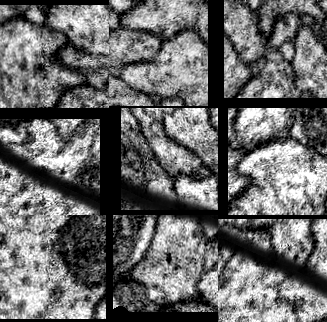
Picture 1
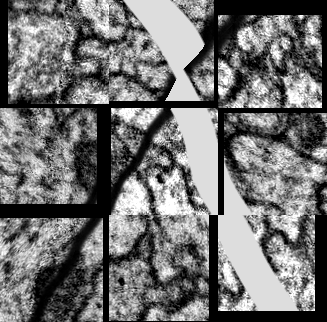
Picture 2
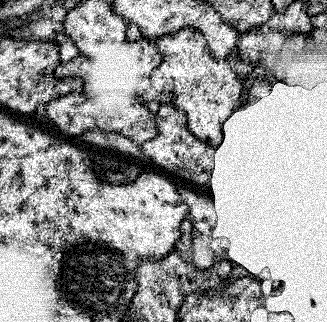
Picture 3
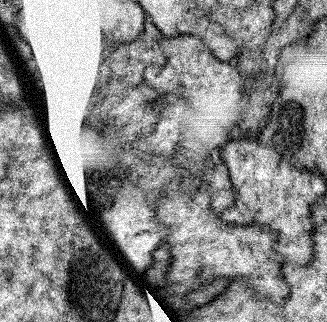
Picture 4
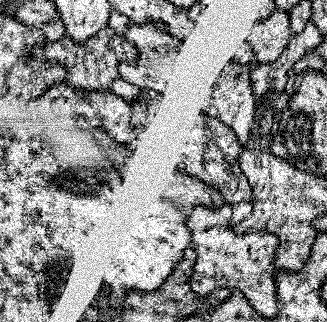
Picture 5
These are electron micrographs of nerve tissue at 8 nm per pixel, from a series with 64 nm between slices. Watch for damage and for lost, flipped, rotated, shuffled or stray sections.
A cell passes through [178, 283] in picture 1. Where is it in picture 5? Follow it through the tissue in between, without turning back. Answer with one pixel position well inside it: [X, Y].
[145, 317]

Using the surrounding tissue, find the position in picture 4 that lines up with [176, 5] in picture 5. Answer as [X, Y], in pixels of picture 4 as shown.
[198, 17]

